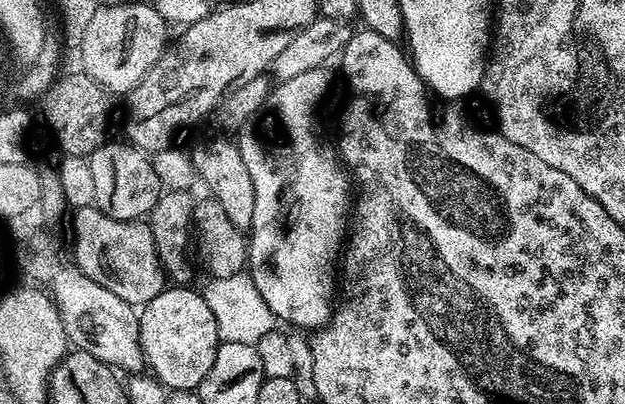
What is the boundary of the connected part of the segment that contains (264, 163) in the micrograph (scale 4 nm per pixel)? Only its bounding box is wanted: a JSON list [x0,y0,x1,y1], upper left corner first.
[238,68,352,330]

